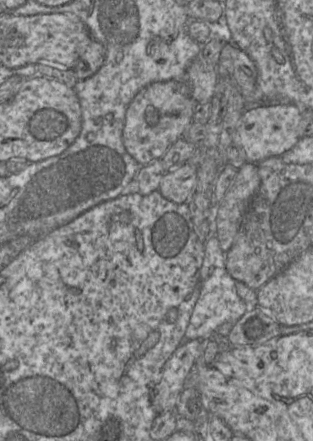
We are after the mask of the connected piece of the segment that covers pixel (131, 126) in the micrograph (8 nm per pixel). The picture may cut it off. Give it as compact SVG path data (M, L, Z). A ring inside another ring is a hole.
M186 81L154 82L141 89L128 105L125 113L122 141L126 151L140 166L161 159L193 123L196 103L189 94Z

